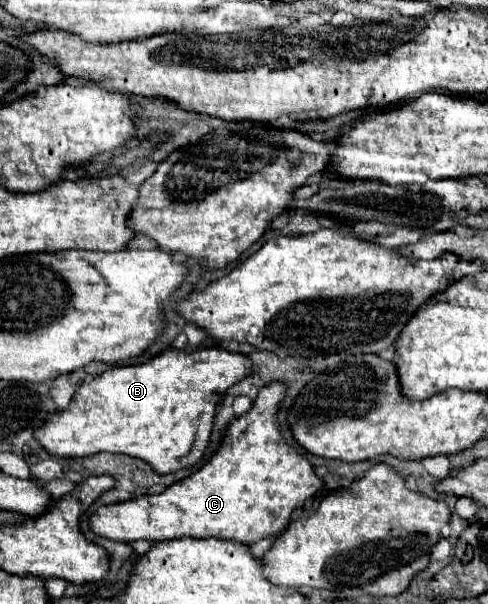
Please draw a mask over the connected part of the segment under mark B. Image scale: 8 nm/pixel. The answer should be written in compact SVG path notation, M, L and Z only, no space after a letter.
M222 347L194 353L166 349L146 363L112 367L92 381L84 381L68 409L48 415L36 429L36 441L58 457L88 457L94 453L120 453L146 461L152 471L166 475L196 465L212 433L216 407L228 387L250 373L248 355Z

